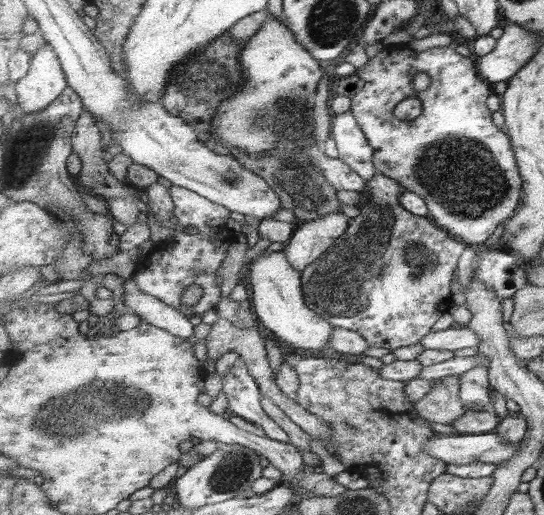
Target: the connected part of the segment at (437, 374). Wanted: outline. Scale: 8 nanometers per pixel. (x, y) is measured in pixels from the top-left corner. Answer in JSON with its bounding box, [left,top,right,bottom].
[419,353,491,381]

